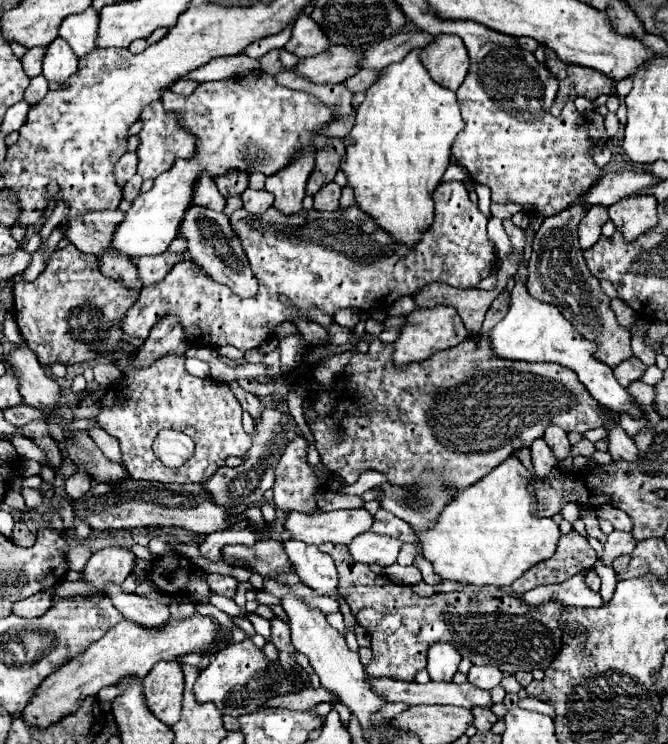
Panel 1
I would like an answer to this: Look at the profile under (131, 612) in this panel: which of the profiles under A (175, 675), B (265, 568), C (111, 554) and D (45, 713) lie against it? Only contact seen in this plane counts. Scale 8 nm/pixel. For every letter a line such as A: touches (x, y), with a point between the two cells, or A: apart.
A: apart
B: apart
C: touches (110, 582)
D: touches (145, 625)

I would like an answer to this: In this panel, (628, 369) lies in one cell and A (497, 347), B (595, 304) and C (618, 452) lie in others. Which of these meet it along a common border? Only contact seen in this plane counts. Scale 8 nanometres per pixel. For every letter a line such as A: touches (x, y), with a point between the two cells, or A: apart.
A: touches (617, 379)
B: touches (622, 361)
C: apart

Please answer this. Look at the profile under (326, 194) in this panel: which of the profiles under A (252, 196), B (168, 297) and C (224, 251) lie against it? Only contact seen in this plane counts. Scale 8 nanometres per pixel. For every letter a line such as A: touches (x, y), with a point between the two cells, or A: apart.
A: apart
B: touches (325, 210)
C: apart

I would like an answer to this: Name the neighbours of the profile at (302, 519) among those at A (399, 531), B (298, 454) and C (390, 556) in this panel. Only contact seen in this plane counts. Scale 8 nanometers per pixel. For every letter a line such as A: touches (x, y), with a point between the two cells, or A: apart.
A: touches (372, 522)
B: touches (300, 511)
C: touches (357, 535)

